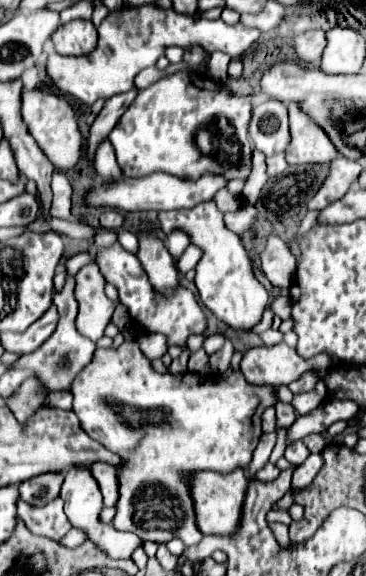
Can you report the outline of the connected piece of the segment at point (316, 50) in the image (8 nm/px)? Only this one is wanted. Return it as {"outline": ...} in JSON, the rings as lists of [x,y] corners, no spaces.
{"outline":[[[308,30],[306,34],[294,38],[294,54],[304,62],[320,60],[324,46],[326,46],[326,38],[322,30]]]}

